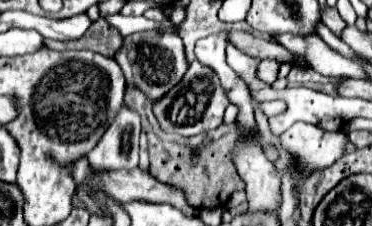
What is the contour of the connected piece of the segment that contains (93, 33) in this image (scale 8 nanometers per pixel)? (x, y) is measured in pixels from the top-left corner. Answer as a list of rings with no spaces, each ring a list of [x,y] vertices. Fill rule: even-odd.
[[[105,18],[93,22],[87,34],[79,40],[69,40],[69,42],[45,40],[45,46],[53,50],[93,50],[111,58],[115,58],[117,48],[121,48],[121,44],[123,44],[123,36]]]

